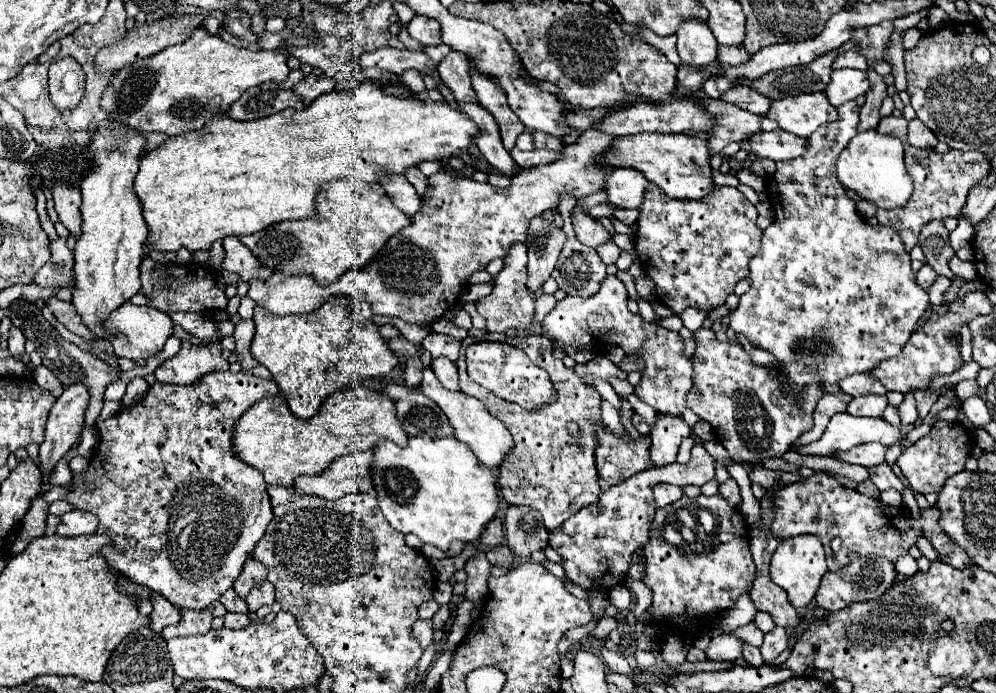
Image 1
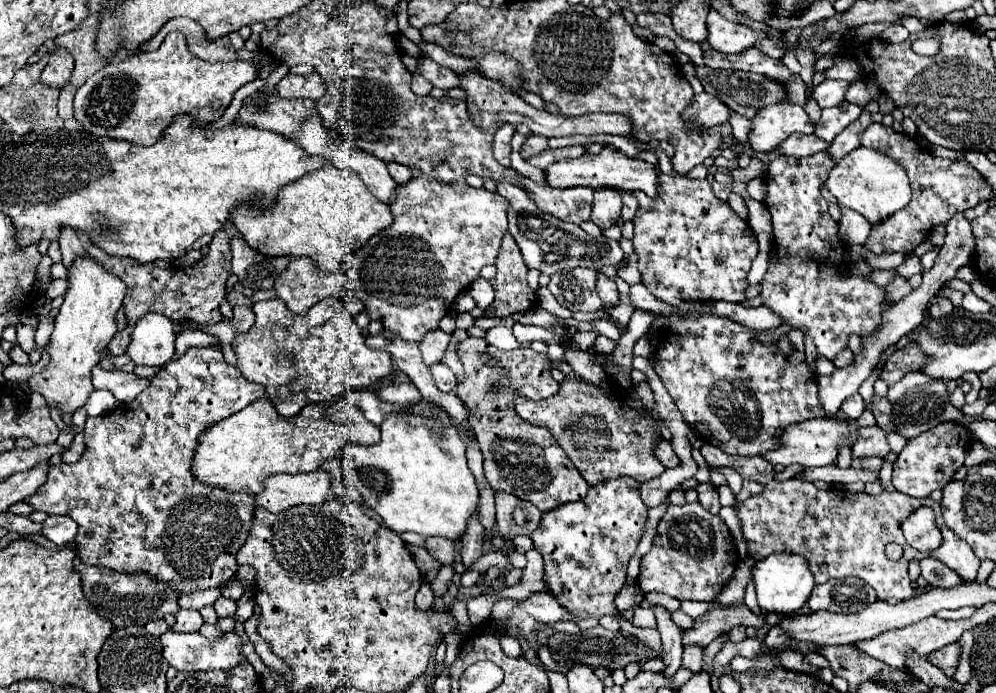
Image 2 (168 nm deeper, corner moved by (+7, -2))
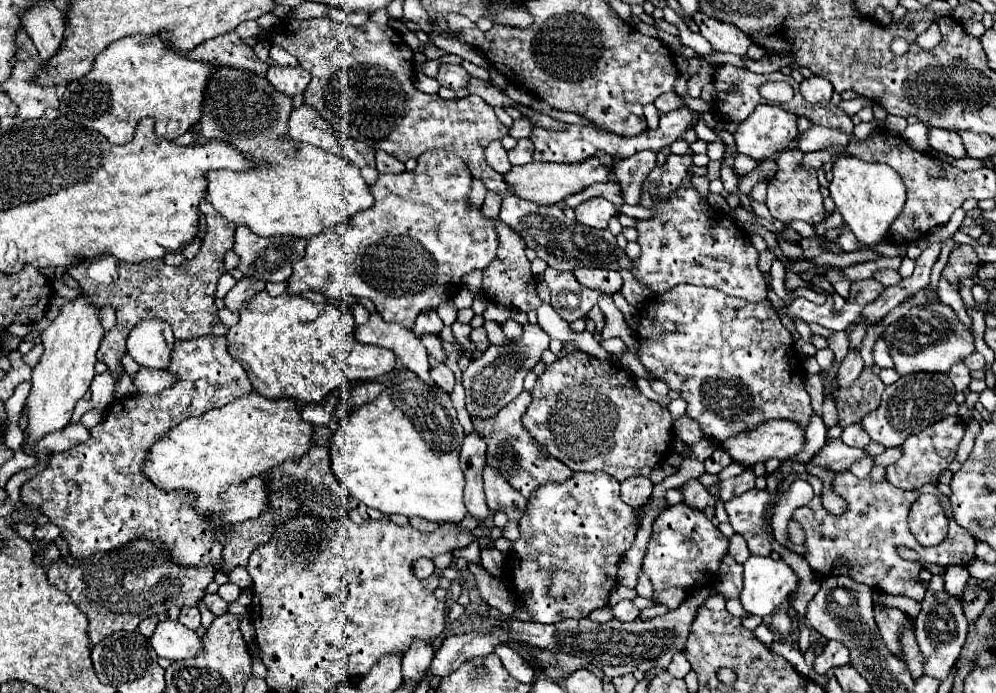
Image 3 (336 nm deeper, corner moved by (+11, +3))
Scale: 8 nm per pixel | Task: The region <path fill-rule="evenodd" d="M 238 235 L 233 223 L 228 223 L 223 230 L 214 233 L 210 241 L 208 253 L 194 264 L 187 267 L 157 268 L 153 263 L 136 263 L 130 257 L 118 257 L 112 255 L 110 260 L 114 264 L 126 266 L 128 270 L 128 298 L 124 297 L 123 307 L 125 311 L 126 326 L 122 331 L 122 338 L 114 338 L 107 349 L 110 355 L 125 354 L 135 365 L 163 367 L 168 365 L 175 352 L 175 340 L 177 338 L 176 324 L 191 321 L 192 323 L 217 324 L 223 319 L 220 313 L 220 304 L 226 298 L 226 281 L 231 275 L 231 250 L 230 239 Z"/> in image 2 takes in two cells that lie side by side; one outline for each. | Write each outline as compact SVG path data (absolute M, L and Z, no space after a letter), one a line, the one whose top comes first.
M228 223L223 230L214 233L210 241L208 253L194 264L187 267L157 268L153 263L136 263L130 257L118 257L112 255L110 260L114 264L126 266L128 270L128 298L124 297L123 307L125 311L126 326L122 331L122 338L114 338L107 349L110 355L125 354L130 343L131 333L136 321L145 314L157 312L164 314L172 323L179 324L185 321L192 323L217 324L223 319L220 313L220 304L226 298L226 281L231 275L231 250L230 239L238 235L233 223Z
M145 314L133 326L125 353L135 365L163 367L174 355L176 338L176 324L164 314Z

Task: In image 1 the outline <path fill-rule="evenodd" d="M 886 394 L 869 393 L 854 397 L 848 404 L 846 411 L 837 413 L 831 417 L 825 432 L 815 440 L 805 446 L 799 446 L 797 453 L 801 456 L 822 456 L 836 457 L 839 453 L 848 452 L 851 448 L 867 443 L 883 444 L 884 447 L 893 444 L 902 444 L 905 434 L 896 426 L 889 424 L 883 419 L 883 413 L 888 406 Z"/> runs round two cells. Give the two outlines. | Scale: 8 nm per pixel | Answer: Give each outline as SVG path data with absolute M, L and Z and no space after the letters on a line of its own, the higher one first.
M869 393L854 397L848 404L847 413L858 417L882 418L888 406L886 394Z
M843 411L831 417L831 421L827 424L825 432L815 440L805 446L799 446L797 453L801 456L822 456L822 457L836 457L839 453L848 452L851 448L867 443L883 444L884 447L893 446L893 444L902 444L905 434L896 426L886 422L882 418L858 417L851 413Z

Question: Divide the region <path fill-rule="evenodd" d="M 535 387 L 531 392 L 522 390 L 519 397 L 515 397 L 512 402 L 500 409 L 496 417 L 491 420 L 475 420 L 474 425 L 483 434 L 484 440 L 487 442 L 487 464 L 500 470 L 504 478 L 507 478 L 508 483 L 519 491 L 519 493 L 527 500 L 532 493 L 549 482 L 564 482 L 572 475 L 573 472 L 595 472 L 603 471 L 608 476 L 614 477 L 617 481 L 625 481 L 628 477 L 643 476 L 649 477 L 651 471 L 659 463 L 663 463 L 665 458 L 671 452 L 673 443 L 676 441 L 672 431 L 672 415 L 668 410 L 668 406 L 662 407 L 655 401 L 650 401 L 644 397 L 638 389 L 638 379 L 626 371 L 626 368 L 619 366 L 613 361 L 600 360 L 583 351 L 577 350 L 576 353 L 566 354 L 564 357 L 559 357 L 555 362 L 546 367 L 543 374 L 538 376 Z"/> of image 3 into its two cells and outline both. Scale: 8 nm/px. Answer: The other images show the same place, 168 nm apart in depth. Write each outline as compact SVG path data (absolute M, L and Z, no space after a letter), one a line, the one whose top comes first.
M577 350L559 357L537 379L531 391L532 402L521 417L521 425L536 444L573 472L603 471L619 482L633 476L649 477L654 467L663 463L671 452L676 438L668 406L662 407L644 397L638 389L638 379L617 363Z
M522 390L520 396L500 409L496 417L492 417L491 420L474 421L474 425L481 431L487 442L487 464L499 469L508 483L526 500L540 488L540 485L567 481L573 473L564 463L551 457L540 444L536 444L533 437L529 436L521 425L521 417L524 416L530 402L532 402L531 392Z

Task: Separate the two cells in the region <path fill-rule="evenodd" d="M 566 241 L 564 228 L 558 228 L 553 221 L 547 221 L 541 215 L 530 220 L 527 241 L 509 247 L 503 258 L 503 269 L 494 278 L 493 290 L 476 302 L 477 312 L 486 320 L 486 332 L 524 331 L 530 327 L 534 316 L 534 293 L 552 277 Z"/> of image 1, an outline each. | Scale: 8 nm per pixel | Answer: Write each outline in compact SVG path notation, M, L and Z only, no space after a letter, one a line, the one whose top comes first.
M541 215L530 220L525 241L528 250L528 291L535 293L552 277L566 241L564 228L558 228L553 221L543 219Z
M514 243L503 258L503 269L494 278L493 290L481 298L477 312L486 320L488 333L504 333L508 330L524 331L530 327L534 316L534 293L528 291L528 250L525 243Z

